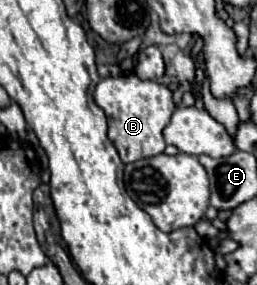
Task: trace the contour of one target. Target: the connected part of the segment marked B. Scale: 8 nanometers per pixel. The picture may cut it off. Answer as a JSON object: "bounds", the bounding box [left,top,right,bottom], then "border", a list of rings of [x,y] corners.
{"bounds":[95,72,175,164],"border":[[[127,72],[119,78],[103,78],[95,88],[95,102],[107,114],[109,138],[125,164],[157,156],[165,150],[163,128],[169,124],[175,110],[173,92],[167,86],[153,80],[141,80],[135,72]]]}

